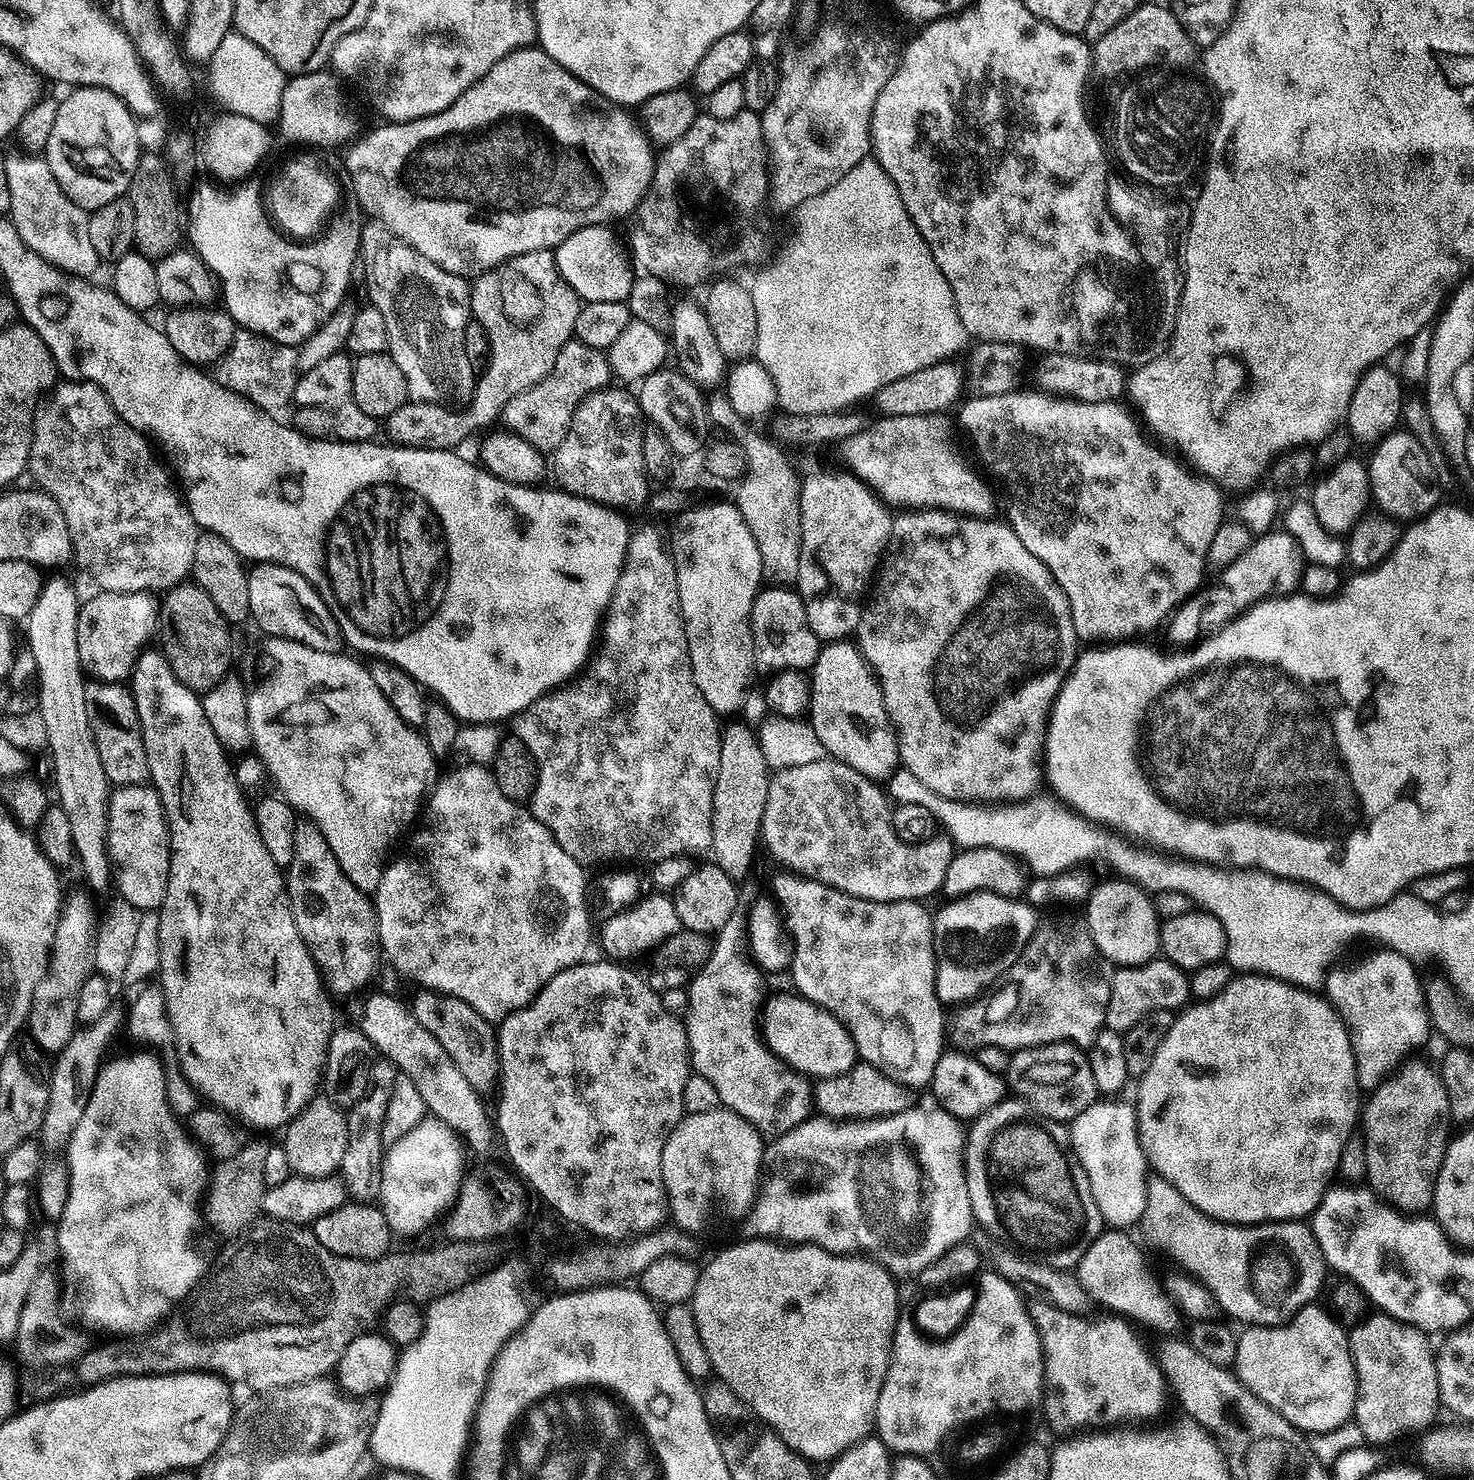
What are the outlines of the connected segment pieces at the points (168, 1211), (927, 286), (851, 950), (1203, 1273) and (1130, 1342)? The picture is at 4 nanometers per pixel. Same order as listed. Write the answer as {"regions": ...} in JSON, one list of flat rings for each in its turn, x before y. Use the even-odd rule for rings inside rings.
{"regions":[[[140,1054,144,1056,120,1056,117,1060,109,1059,101,1068,96,1079,96,1085,86,1104,86,1114,82,1114,78,1126,74,1126,74,1134,66,1145,66,1163,70,1178,70,1194,66,1198,64,1212,60,1215,56,1232,56,1244,60,1247,60,1256,64,1259,64,1268,72,1275,71,1283,80,1292,164,1292,166,1296,176,1296,183,1301,191,1297,192,1289,196,1287,202,1275,200,1256,192,1252,192,1235,196,1226,201,1223,199,1212,206,1185,210,1179,209,1165,204,1165,206,1156,195,1140,186,1131,171,1104,168,1103,166,1082,168,1077,155,1054],[148,1208,160,1208,160,1220,156,1216,148,1216]],[[874,158,858,162,854,170,850,170,845,179,834,182,828,193,818,194,806,202,802,202,795,209,796,225,792,228,792,237,785,239,779,245,780,253,776,261,765,263,757,271,751,285,750,291,754,298,754,314,758,314,758,338,756,339,755,359,770,374,776,387,776,403,785,413,792,415,822,414,823,412,842,412,851,409,858,400,875,397,886,382,894,382,894,378,902,378,906,374,914,374,914,370,922,370,926,366,943,364,960,347,964,340,969,339,968,331,962,326,958,318,958,310,954,302,954,294,950,282,938,270,938,262,934,262,934,254,930,254,930,246,926,238,914,226,910,214,906,214,906,206,898,194,898,186,882,170,882,166]],[[795,874,782,875,773,882,776,892,772,892,781,904,787,931,792,931,792,940,796,943,796,950,794,946,790,954,795,991,824,1008,846,1028,863,1063,882,1070,882,1074,908,1088,927,1089,934,1078,934,1066,938,1066,938,1058,946,1051,946,1008,936,996,933,913,914,900,863,900,817,880]],[[1155,1174,1148,1177,1146,1210,1142,1210,1138,1231,1148,1239,1150,1247,1157,1248,1164,1256,1169,1256,1180,1267,1177,1269,1181,1273,1206,1286,1206,1290,1217,1299,1220,1311,1225,1317,1233,1316,1228,1318,1233,1321,1241,1320,1241,1325,1244,1326,1284,1324,1307,1304,1313,1303,1320,1287,1321,1292,1325,1287,1324,1255,1307,1223,1224,1224,1186,1202,1186,1198,1182,1198,1182,1194,1178,1194,1178,1190,1170,1186,1170,1182]],[[1039,1298,1028,1304,1028,1313,1038,1330,1044,1351,1042,1416,1045,1421,1048,1419,1048,1424,1054,1431,1076,1434,1081,1430,1104,1430,1121,1422,1148,1420,1163,1410,1164,1392,1166,1396,1164,1373,1160,1371,1153,1353,1151,1356,1140,1345,1140,1340,1129,1323,1120,1318,1092,1320,1088,1316,1075,1316,1066,1310,1058,1310]]]}

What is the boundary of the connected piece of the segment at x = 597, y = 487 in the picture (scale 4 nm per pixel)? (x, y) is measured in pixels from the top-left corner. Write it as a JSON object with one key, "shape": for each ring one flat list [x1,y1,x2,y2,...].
{"shape":[[609,386,596,392,591,392,575,411,574,418,567,430,567,436,552,453,552,476,563,491,578,497,592,500,604,507,615,508,620,512,638,510,647,505,652,493,650,479,646,474,643,452,643,438,646,428,643,412,637,397,632,393]]}

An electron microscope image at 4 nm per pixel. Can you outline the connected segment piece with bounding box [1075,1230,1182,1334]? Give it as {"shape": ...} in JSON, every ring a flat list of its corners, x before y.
{"shape":[[1104,1230,1100,1237,1086,1250,1075,1269,1076,1277,1086,1290,1086,1294,1097,1305,1109,1308,1109,1313,1119,1314,1129,1321,1137,1320,1160,1334,1172,1334,1182,1322,1181,1311,1168,1295,1165,1285,1156,1281,1154,1273,1148,1269,1148,1260,1140,1253,1140,1248,1128,1237,1124,1230]]}

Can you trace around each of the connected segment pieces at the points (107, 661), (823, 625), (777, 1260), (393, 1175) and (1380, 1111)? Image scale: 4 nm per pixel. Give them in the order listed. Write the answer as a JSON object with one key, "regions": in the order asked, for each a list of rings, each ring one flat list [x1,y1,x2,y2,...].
{"regions":[[[105,592,95,593,89,600,85,599,78,614,78,654,80,666,89,677,100,682,124,682,136,671,136,660,149,647,148,639,157,635,162,624,162,604,150,592]],[[839,471,816,472,808,478,806,476,800,490,799,578,796,590,806,606,807,625,822,642,847,639,855,633,864,608,862,596,888,548,894,519,889,507,872,489,852,473]],[[741,1239,741,1244,732,1244,724,1248,705,1268,699,1269,696,1277,696,1293,691,1298,690,1307,694,1322,698,1322,698,1334,706,1354,710,1354,713,1373,723,1384,730,1386,734,1394,747,1408,751,1408,759,1420,772,1428,796,1453,809,1462,824,1460,831,1462,836,1457,865,1439,873,1431,876,1423,878,1394,882,1394,882,1382,886,1378,888,1362,892,1354,892,1335,896,1333,896,1321,900,1319,902,1299,896,1293,897,1281,875,1260,869,1260,859,1254,837,1254,825,1248,815,1248,812,1244,785,1246,771,1239]],[[426,1118,418,1122,418,1126,410,1130,410,1134,398,1138,398,1142,390,1145,383,1155,378,1202,393,1235,416,1236,452,1208,456,1203,456,1196,460,1193,461,1185,466,1179,464,1152,466,1153,466,1145,460,1135,450,1126,446,1126,446,1122,435,1118]],[[1417,1058,1409,1059,1400,1065,1388,1079,1377,1088,1371,1089,1372,1096,1362,1104,1362,1135,1366,1150,1367,1187,1376,1193,1389,1208,1405,1214,1424,1214,1432,1207,1438,1170,1448,1149,1450,1131,1448,1124,1453,1123,1450,1098,1442,1082,1439,1071]]]}

